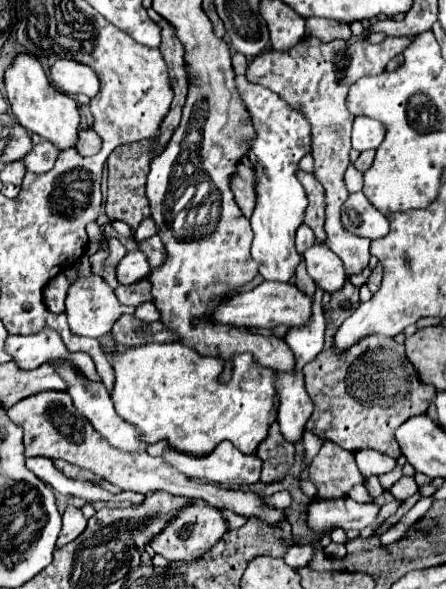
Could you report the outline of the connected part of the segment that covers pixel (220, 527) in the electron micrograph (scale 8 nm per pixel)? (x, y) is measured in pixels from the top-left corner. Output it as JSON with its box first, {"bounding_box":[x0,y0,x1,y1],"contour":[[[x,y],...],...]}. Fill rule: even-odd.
{"bounding_box":[151,499,227,561],"contour":[[[191,499],[191,505],[187,505],[187,509],[179,509],[179,513],[175,513],[167,527],[159,535],[155,535],[151,547],[155,553],[163,555],[169,561],[193,561],[203,557],[209,547],[213,547],[225,535],[225,531],[227,519],[223,517],[223,511],[207,505],[205,501]]]}

